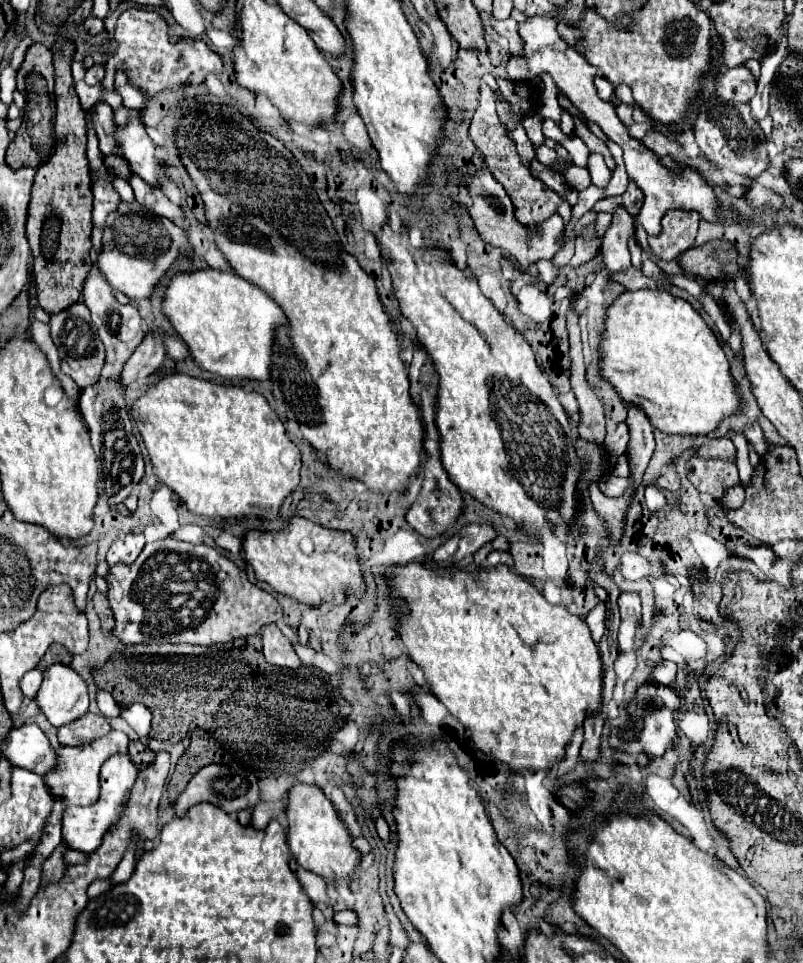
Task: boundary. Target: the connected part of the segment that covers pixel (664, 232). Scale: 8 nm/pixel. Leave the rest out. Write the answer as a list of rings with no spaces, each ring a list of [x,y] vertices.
[[[668,211],[662,217],[662,230],[656,236],[648,236],[647,242],[658,259],[672,261],[680,253],[691,248],[698,233],[696,211]]]

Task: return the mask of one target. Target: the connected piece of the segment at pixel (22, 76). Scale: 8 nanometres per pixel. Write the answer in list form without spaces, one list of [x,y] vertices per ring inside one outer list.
[[[34,43],[30,47],[30,55],[24,59],[24,63],[18,69],[18,91],[26,95],[26,77],[30,73],[40,73],[44,81],[54,81],[54,65],[52,55],[42,43]]]

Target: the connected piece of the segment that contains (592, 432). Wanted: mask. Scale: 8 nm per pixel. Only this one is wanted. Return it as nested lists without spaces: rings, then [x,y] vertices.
[[[568,315],[568,331],[570,331],[570,383],[572,391],[576,393],[576,399],[580,403],[580,415],[582,423],[578,427],[578,435],[588,441],[602,443],[606,437],[606,421],[604,421],[604,409],[600,399],[596,397],[596,389],[588,385],[586,381],[586,369],[582,359],[582,343],[580,343],[580,327],[578,327],[578,315]]]

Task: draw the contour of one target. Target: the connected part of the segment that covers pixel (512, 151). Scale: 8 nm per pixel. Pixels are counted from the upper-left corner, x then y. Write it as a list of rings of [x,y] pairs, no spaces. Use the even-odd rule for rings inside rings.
[[[486,83],[480,85],[480,103],[478,103],[478,109],[474,113],[468,133],[470,133],[470,139],[474,141],[474,145],[478,147],[478,151],[484,155],[486,165],[490,167],[492,175],[504,185],[506,193],[510,195],[510,199],[514,203],[516,219],[520,223],[524,221],[524,225],[546,221],[556,211],[558,203],[562,203],[562,197],[554,189],[550,189],[544,181],[536,179],[530,173],[530,169],[520,161],[520,155],[516,151],[516,143],[510,137],[510,131],[500,123],[500,117],[496,111],[496,95]]]

